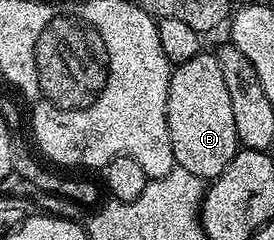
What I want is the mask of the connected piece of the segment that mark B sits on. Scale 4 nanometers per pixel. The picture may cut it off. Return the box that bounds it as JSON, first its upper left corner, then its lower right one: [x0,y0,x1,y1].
[168,51,238,179]

